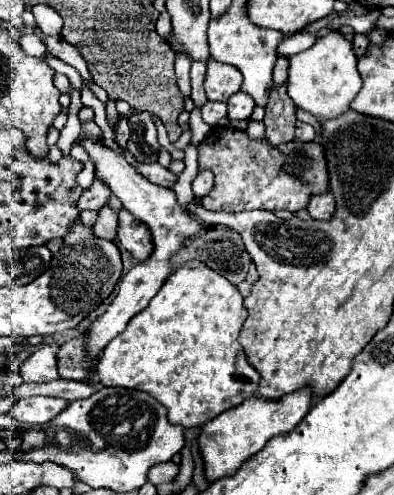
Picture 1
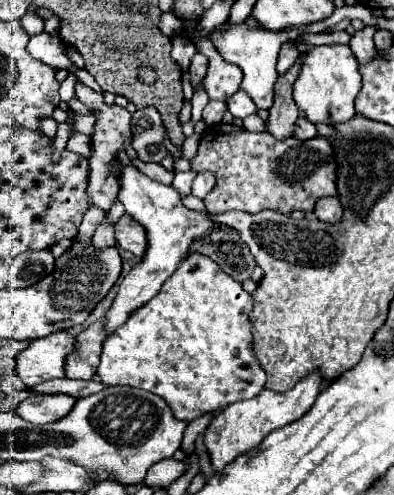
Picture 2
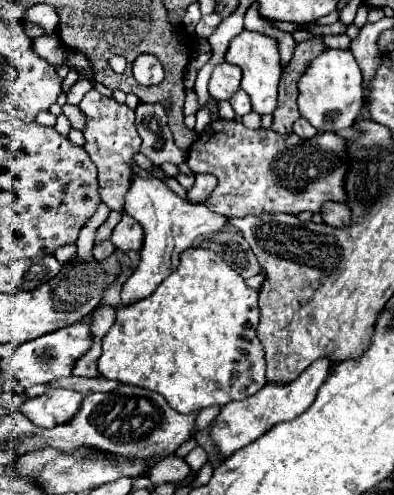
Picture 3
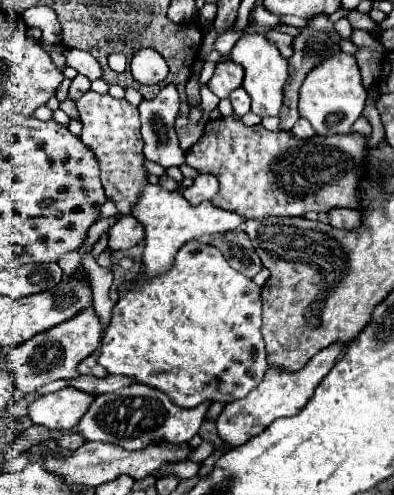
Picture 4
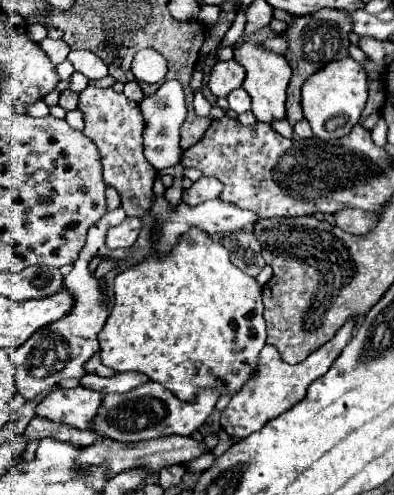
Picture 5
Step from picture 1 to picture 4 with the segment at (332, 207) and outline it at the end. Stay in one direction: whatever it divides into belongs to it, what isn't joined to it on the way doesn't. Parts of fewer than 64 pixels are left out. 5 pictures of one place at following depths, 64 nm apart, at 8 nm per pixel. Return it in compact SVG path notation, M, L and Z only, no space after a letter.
M334 208L330 214L330 224L340 230L358 230L362 224L362 212L350 208Z

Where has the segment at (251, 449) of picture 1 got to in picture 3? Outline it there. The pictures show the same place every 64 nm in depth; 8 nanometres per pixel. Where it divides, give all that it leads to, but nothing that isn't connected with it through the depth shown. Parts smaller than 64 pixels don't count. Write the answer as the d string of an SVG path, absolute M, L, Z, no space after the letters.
M326 356L314 360L296 380L288 382L288 384L280 384L280 382L268 382L266 386L262 386L256 394L226 404L220 414L216 416L214 424L212 424L212 440L216 442L216 446L220 448L222 458L230 456L232 452L248 446L250 442L254 442L256 438L260 438L264 432L268 432L274 424L284 422L284 420L294 420L296 416L300 416L316 398L316 392L320 388L320 384L326 380L326 376L332 370L332 360L328 360Z

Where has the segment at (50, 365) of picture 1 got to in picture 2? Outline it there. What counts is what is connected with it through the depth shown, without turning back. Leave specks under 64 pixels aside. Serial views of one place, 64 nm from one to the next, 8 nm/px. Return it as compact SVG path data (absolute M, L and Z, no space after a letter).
M66 330L32 340L30 346L16 356L18 376L26 388L32 388L32 384L40 384L44 380L64 378L66 358L72 352L76 352L76 336Z

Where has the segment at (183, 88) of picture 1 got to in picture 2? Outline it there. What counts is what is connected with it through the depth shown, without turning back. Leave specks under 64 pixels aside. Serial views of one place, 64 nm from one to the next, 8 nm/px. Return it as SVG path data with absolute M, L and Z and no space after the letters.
M174 37L172 38L172 51L171 56L180 64L182 68L182 74L184 74L190 65L190 60L196 53L195 46L190 43L186 42L181 37Z

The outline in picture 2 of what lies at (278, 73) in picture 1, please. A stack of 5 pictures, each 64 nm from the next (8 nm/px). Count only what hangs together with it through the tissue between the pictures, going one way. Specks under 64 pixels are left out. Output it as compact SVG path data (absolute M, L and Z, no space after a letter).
M292 40L284 42L284 44L282 44L282 48L280 48L280 58L278 58L278 72L282 74L284 70L288 70L288 68L294 64L296 56L298 56L298 48L296 48L296 44L294 44Z

